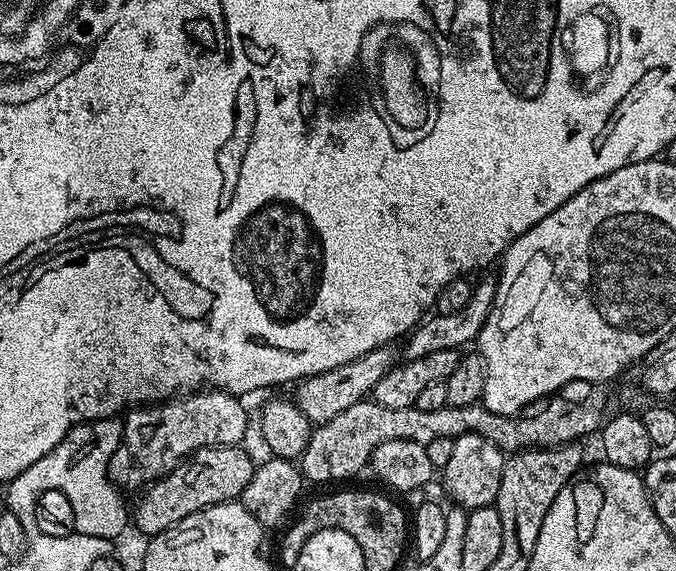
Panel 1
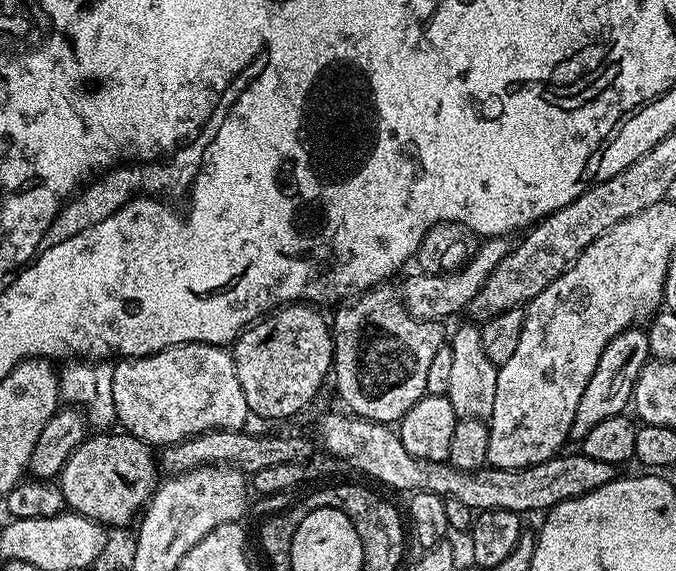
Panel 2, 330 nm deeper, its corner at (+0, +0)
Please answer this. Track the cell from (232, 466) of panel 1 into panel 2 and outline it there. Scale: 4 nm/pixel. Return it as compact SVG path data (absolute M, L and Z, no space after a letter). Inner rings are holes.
M104 430L89 435L70 454L58 483L64 503L79 516L96 520L109 529L127 529L141 515L158 487L158 460L153 449L123 430Z

